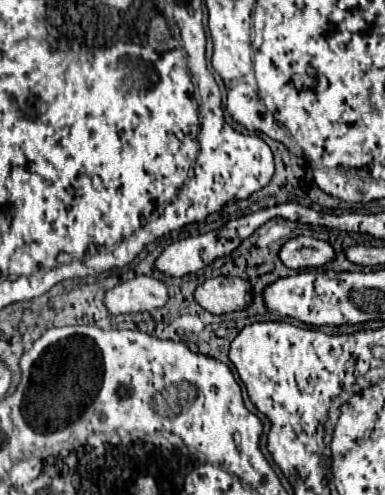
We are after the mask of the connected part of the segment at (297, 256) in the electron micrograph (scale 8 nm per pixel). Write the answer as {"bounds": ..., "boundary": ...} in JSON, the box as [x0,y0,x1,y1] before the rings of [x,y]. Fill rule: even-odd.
{"bounds":[279,236,335,270],"boundary":[[[297,236],[283,244],[279,258],[287,268],[293,268],[293,270],[321,268],[331,260],[335,260],[335,250],[329,242]]]}

